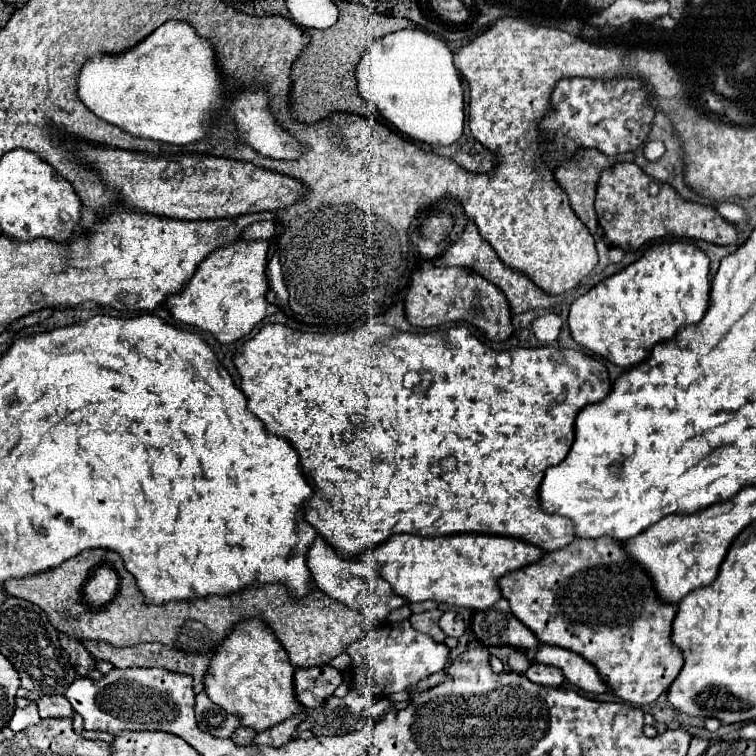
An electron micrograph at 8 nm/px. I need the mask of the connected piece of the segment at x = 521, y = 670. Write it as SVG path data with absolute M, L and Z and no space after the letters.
M515 650L515 652L511 652L511 654L509 654L507 664L509 664L511 672L521 674L521 676L525 676L527 668L531 666L531 662L529 662L529 660L527 660L527 656L525 656L525 652L519 652L519 650Z

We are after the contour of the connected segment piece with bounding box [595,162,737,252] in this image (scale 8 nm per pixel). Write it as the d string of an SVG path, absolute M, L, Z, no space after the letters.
M633 162L615 164L613 168L607 168L601 174L595 198L595 210L599 216L599 224L605 230L605 238L613 246L623 248L625 252L635 252L643 248L647 242L665 236L705 240L719 246L737 242L737 228L731 222L727 222L715 208L683 200L669 184L661 184L659 194L651 196L649 184L651 176L645 174Z

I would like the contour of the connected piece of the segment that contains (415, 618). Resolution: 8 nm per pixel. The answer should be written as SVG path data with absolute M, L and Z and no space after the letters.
M429 610L429 612L421 612L421 614L413 614L409 618L409 622L417 630L425 630L425 634L429 634L431 638L443 642L445 640L445 634L443 634L443 630L437 624L439 618L441 618L441 610Z

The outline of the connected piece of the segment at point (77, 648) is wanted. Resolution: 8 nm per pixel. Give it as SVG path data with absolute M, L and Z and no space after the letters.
M61 634L61 640L63 640L65 652L71 656L71 664L77 670L77 674L87 678L89 672L95 670L95 662L97 660L91 656L91 652L79 640L73 640L73 638L65 636L65 634Z

